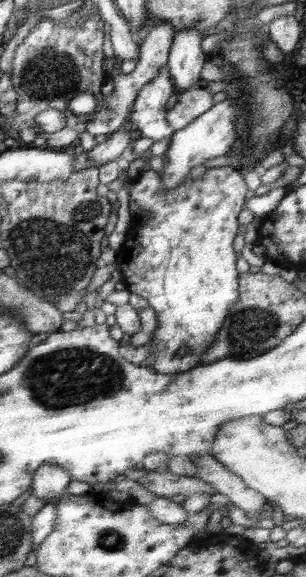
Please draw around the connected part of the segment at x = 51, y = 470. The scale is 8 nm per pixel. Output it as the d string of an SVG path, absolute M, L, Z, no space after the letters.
M42 465L33 480L31 495L42 500L62 497L64 490L73 481L66 469L54 465Z

